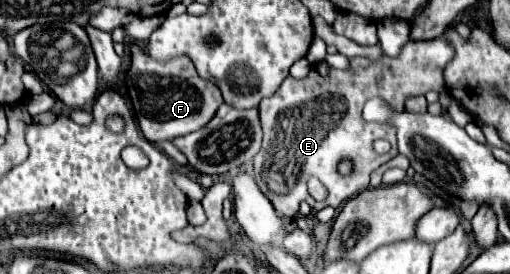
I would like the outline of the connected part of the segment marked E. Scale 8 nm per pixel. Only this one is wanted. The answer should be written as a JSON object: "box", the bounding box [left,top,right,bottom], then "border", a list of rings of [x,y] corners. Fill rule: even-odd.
{"box":[253,38,453,218],"border":[[[433,38],[425,42],[415,42],[409,40],[405,48],[401,48],[401,56],[389,58],[381,56],[379,60],[369,60],[369,58],[349,58],[349,66],[345,70],[331,68],[325,62],[317,62],[311,72],[297,80],[293,76],[287,76],[283,84],[279,86],[279,92],[273,96],[261,100],[259,104],[259,118],[261,118],[261,128],[263,128],[263,144],[257,156],[253,158],[253,176],[261,192],[271,200],[273,208],[277,210],[279,216],[283,218],[293,218],[299,212],[301,202],[307,202],[313,210],[321,210],[325,206],[339,208],[345,200],[357,196],[359,192],[369,188],[369,174],[397,156],[397,140],[393,132],[393,124],[377,124],[377,122],[365,122],[361,116],[363,104],[369,98],[383,98],[391,108],[405,108],[405,100],[409,96],[419,96],[427,94],[429,90],[443,92],[445,90],[445,80],[443,80],[443,68],[445,64],[453,58],[453,48],[447,44],[445,38]],[[385,138],[391,144],[391,150],[387,154],[377,154],[373,150],[373,142]],[[347,158],[353,164],[353,172],[349,176],[341,176],[337,172],[337,164]],[[311,176],[317,176],[327,188],[329,188],[329,200],[317,202],[311,198],[307,190],[307,180]]]}

